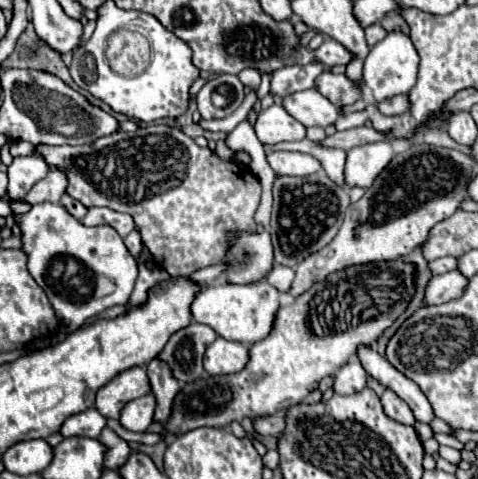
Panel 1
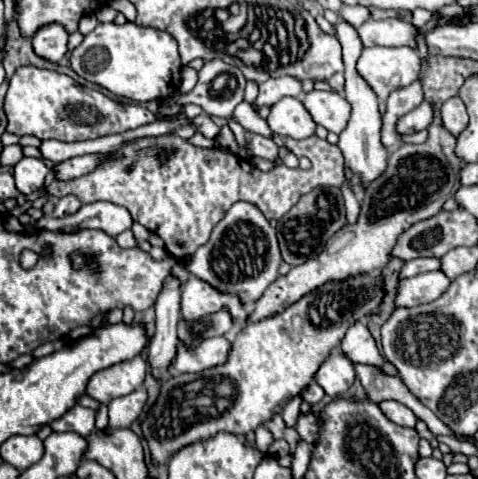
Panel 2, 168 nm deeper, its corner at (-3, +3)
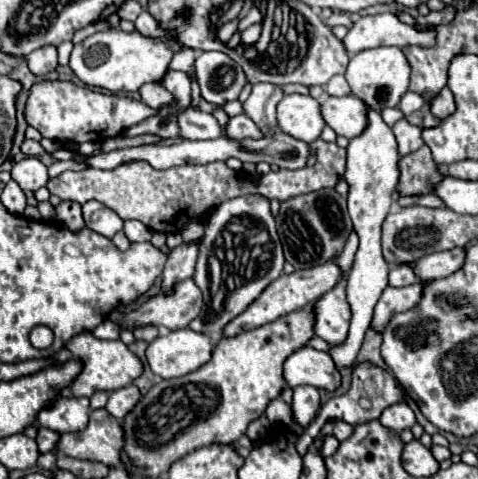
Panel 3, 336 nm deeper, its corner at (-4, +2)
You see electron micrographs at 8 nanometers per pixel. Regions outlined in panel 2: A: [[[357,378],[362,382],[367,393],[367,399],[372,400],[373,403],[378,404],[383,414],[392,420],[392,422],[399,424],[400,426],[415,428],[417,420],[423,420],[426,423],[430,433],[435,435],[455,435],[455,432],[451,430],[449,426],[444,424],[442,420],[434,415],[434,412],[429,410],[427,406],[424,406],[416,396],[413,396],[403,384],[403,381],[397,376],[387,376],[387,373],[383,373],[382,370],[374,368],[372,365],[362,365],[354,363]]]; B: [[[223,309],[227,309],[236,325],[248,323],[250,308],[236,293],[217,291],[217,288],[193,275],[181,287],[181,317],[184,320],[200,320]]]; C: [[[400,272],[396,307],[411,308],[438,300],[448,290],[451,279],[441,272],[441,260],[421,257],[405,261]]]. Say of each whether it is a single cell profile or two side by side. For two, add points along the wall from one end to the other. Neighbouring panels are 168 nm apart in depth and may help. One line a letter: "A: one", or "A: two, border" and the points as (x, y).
A: two, border (378, 404), (383, 399), (396, 399), (403, 403), (418, 418)
B: one
C: two, border (440, 270), (425, 271), (401, 279)

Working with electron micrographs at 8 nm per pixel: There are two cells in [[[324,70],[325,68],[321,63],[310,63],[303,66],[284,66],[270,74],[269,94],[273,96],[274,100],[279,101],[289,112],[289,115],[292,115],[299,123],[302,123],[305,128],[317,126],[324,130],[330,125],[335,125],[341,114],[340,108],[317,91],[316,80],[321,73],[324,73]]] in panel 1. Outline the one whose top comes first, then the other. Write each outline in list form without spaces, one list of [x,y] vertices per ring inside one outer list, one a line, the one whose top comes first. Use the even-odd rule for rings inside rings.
[[[321,63],[284,66],[270,74],[269,94],[280,101],[299,91],[316,88],[316,80],[324,70]]]
[[[317,88],[305,89],[297,94],[288,95],[279,101],[289,115],[302,123],[305,128],[317,126],[323,130],[330,125],[335,125],[340,116],[340,108],[321,95]]]

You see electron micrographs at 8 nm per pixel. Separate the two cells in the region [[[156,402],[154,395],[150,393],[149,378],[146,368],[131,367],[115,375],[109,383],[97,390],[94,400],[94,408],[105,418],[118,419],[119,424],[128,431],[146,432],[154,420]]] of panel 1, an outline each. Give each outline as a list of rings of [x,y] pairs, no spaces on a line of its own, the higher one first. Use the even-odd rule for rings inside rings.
[[[131,367],[97,390],[94,408],[105,418],[118,419],[125,403],[150,392],[146,368]]]
[[[150,392],[123,405],[118,416],[119,424],[128,431],[146,432],[154,420],[156,402]]]

